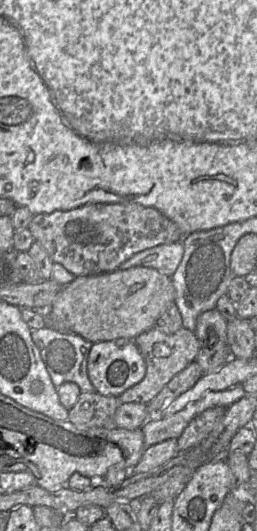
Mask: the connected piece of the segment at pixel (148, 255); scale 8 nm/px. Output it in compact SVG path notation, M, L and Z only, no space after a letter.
M182 241L161 244L134 254L119 266L119 270L131 267L153 268L171 277L179 266L184 253Z

